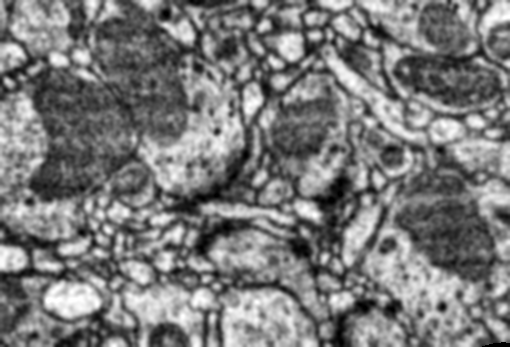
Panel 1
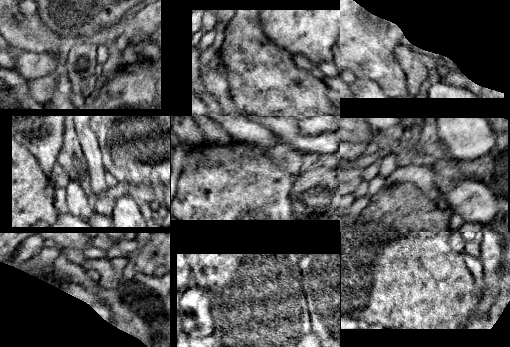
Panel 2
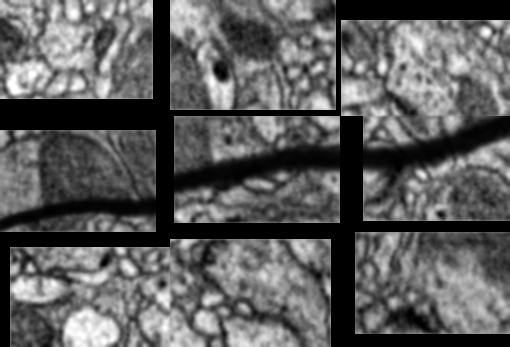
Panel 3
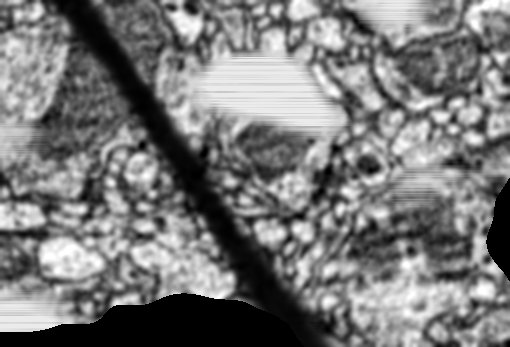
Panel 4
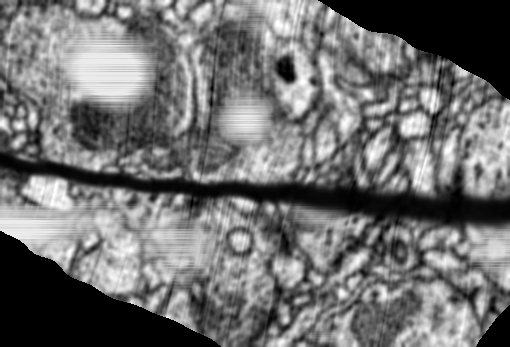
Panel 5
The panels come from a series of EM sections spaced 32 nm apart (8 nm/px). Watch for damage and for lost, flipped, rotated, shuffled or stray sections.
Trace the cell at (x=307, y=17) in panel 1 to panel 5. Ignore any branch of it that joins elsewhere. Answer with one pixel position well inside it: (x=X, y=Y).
(x=386, y=168)

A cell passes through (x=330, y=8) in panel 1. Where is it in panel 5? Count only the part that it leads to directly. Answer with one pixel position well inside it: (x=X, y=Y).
(x=419, y=124)

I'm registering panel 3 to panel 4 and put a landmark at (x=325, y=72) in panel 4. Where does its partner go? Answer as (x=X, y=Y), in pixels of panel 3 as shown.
(x=401, y=128)

